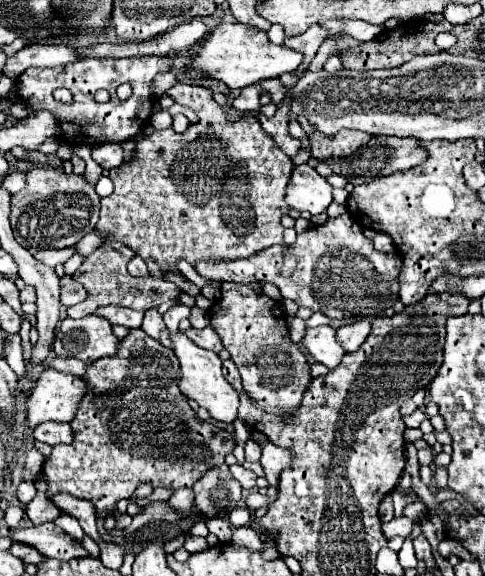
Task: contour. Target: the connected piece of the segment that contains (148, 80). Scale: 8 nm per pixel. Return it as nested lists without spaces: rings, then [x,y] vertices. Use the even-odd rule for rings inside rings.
[[[134,56],[134,58],[82,58],[78,64],[56,66],[56,68],[28,68],[16,80],[20,102],[36,114],[38,110],[48,110],[54,114],[60,126],[60,140],[70,146],[98,146],[110,142],[126,142],[138,138],[150,122],[154,108],[154,78],[162,72],[170,72],[172,60],[168,56]],[[120,84],[130,84],[134,94],[128,100],[116,96]],[[56,88],[68,88],[72,92],[72,104],[66,106],[56,102],[52,92]],[[106,88],[110,92],[108,104],[98,104],[94,94]]]

